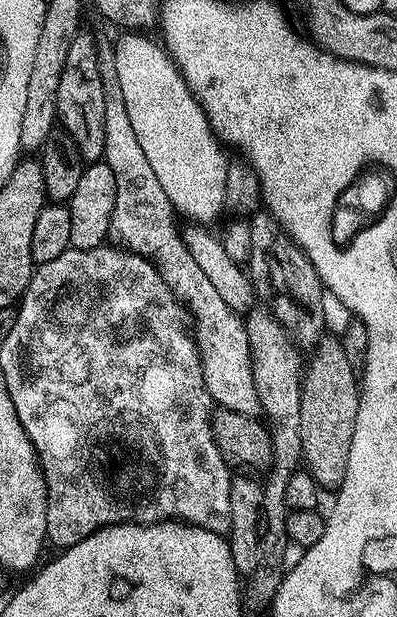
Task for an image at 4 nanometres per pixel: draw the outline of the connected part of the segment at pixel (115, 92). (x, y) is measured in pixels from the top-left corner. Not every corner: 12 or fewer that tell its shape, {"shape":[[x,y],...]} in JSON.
{"shape":[[98,40],[114,246],[147,258],[193,316],[214,406],[253,417],[242,314],[215,292],[139,144]]}

